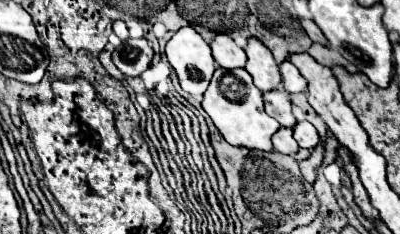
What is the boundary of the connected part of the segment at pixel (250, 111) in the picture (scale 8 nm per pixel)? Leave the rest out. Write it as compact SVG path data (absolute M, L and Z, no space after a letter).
M243 68L239 70L231 70L231 74L239 74L239 88L245 88L245 96L237 98L237 100L229 100L221 90L219 90L219 80L223 76L225 70L217 70L217 74L211 78L211 86L207 88L205 96L203 96L203 110L209 114L209 118L213 120L213 124L217 126L217 130L223 134L223 138L233 144L233 146L247 146L247 148L255 148L255 150L273 150L271 144L271 136L275 130L279 130L279 122L275 118L271 118L265 108L263 108L263 98L261 98L261 90L251 82L251 74Z

